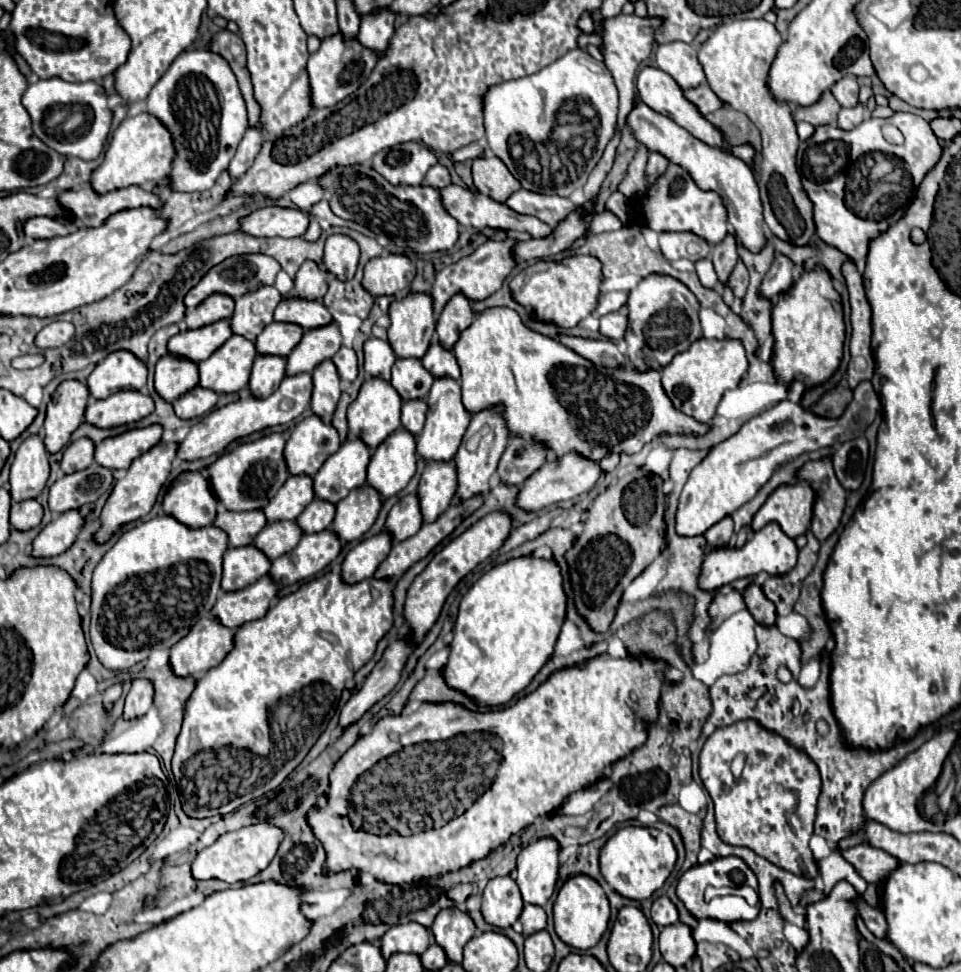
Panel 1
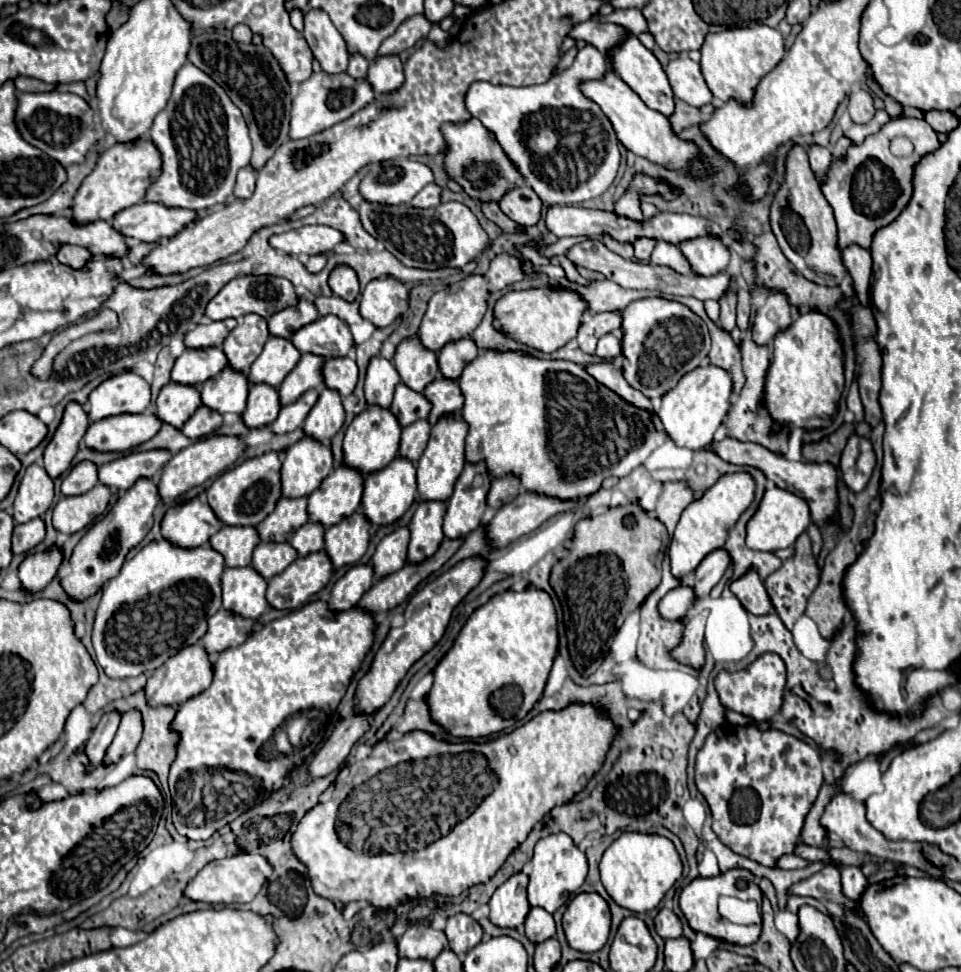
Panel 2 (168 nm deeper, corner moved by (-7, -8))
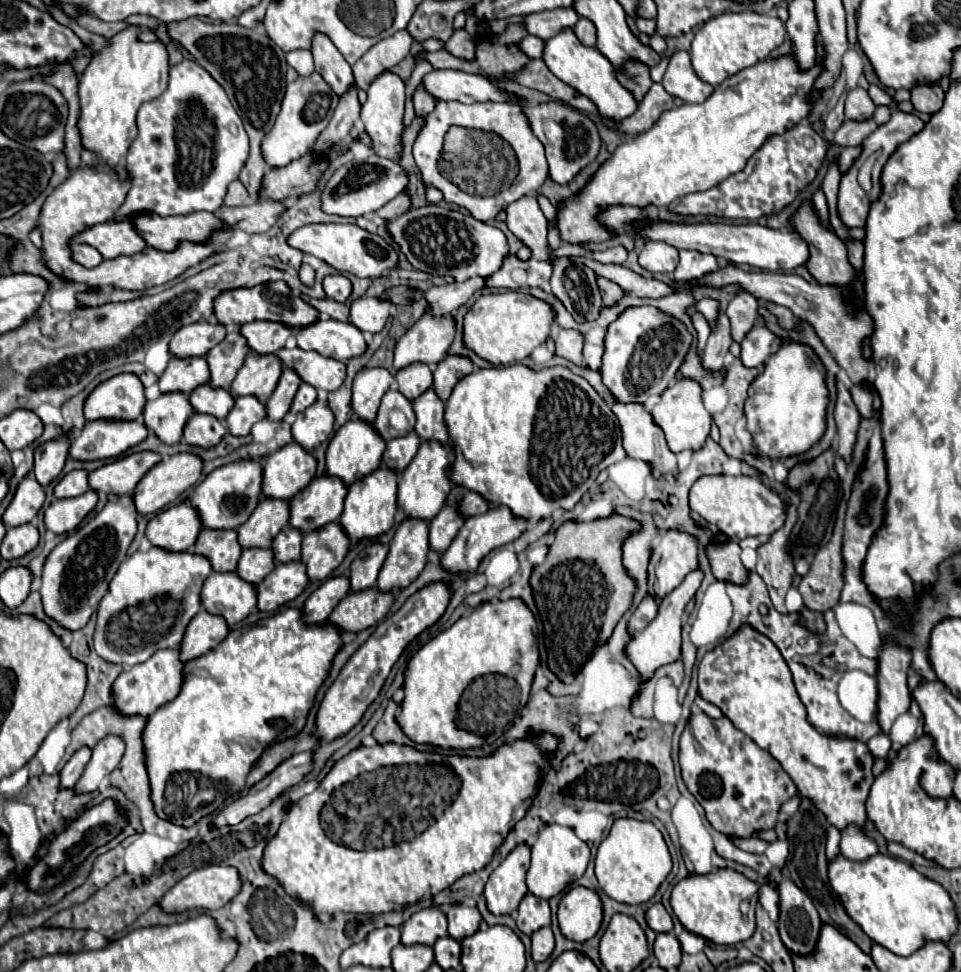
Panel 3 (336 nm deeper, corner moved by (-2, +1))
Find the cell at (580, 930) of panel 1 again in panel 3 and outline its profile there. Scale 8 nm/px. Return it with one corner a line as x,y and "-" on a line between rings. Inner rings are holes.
573,887
559,903
559,927
571,941
587,941
597,935
603,919
601,899
593,889

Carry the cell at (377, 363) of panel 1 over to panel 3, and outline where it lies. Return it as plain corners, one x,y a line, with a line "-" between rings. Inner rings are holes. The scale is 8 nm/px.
363,367
353,381
353,411
359,419
373,421
385,391
395,383
395,377
385,367

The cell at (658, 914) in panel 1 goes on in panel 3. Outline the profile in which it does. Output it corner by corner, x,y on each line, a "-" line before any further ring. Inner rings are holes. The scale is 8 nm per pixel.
655,903
649,911
647,911
647,925
653,929
653,931
659,931
659,933
669,933
673,929
673,921
671,921
671,915
667,913
667,909
663,907
663,903

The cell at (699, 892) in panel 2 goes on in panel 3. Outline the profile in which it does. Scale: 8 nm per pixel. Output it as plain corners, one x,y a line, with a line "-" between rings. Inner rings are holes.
713,869
707,875
689,875
689,877
681,879
671,891
671,907
673,907
673,913
677,915
677,919
683,923
683,927
687,931
691,931
695,935
701,935
705,939
711,939
719,945
735,945
735,943
741,943
741,941
749,939
755,931
753,907
749,911
749,919
745,919
741,909
739,909
739,901
747,899
747,897
755,897
757,891
759,891
759,883
747,879
743,873
739,873
735,869

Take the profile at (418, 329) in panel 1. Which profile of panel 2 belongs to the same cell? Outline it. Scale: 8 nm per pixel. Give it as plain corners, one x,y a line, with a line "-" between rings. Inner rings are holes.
416,336
404,340
396,348
394,366
400,374
400,380
414,392
422,392
430,382
440,378
436,354
428,354
428,350
416,342

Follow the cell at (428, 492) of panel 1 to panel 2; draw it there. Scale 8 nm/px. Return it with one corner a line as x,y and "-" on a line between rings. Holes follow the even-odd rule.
420,502
412,522
408,524
410,530
410,542
408,542
408,564
420,564
426,558
430,558
440,542
444,540
442,532
442,518
444,518
446,504
440,506
440,502

